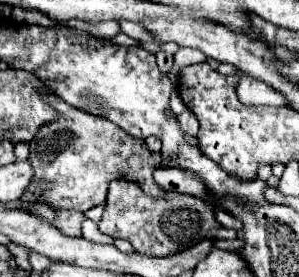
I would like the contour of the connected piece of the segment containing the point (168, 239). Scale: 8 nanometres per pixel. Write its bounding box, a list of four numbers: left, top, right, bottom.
[99,179,237,257]

